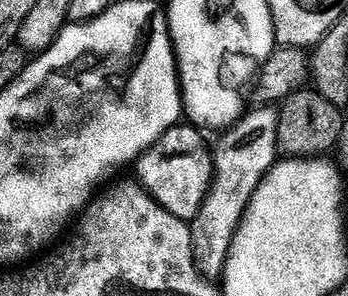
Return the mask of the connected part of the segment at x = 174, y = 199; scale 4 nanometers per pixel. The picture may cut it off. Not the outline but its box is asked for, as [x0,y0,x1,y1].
[137,125,213,221]

